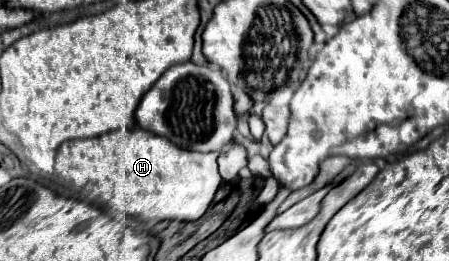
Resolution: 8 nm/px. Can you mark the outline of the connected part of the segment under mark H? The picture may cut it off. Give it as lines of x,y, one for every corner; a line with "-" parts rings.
121,129
93,139
65,141
57,149
55,169
61,179
89,189
97,199
109,203
125,217
195,221
207,211
221,185
217,157
217,151
197,153
181,149
169,143
169,139
143,129

